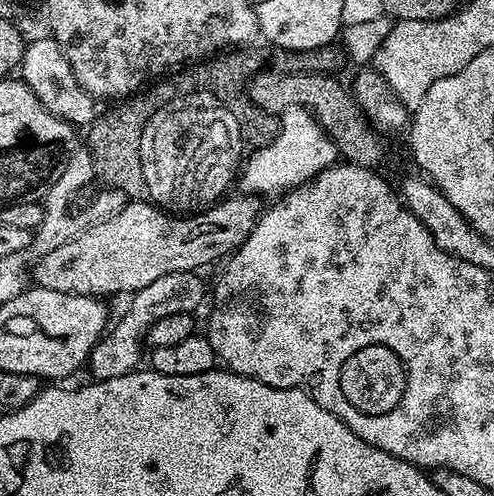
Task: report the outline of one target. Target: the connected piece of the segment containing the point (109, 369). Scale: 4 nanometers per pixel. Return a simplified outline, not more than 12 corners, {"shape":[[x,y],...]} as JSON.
{"shape":[[174,271],[131,294],[92,349],[97,381],[137,368],[140,344],[165,315],[197,312],[199,272]]}

